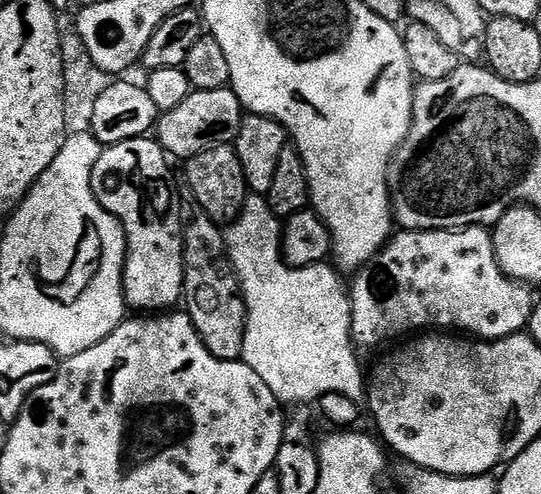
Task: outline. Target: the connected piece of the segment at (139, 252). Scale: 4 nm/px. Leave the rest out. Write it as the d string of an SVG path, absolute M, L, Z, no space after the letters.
M145 135L101 148L98 163L92 168L92 190L98 203L124 226L124 237L128 240L128 254L124 260L124 300L136 311L168 311L179 306L184 296L182 193L176 190L176 177L168 164L170 158L160 142Z

